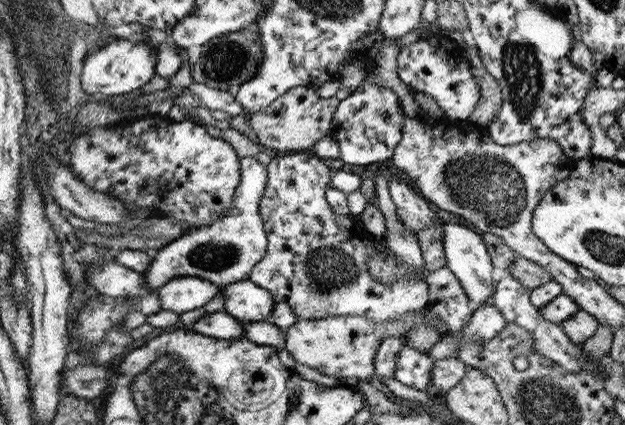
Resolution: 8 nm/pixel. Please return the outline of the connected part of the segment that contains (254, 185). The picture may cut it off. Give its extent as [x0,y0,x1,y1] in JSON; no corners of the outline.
[142,154,267,290]

